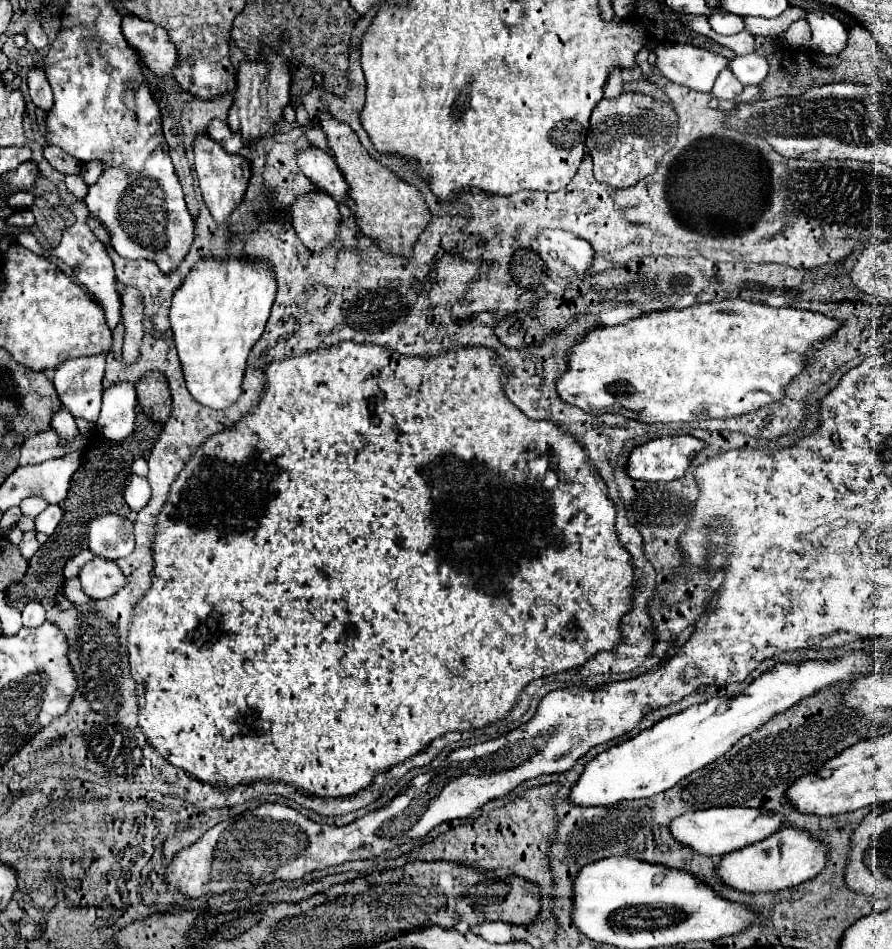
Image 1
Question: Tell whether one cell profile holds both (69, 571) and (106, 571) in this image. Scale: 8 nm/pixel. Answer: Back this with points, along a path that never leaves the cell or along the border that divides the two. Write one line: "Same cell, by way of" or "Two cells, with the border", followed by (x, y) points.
Two cells, with the border (78, 577), (79, 571), (82, 569), (82, 566), (85, 566), (88, 562), (90, 562), (90, 560), (93, 560), (95, 557)

